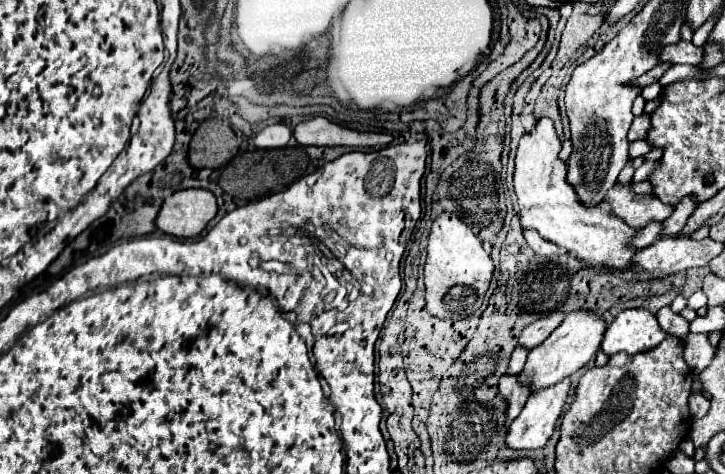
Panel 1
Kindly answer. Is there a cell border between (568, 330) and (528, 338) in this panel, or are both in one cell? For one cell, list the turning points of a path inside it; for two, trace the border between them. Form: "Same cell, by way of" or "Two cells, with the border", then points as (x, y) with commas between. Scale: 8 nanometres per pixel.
Two cells, with the border (529, 351), (536, 349), (536, 346), (542, 344), (560, 326), (565, 318), (565, 314)

